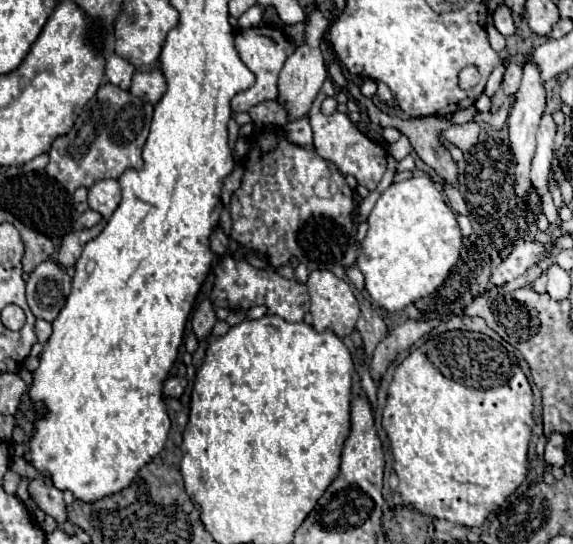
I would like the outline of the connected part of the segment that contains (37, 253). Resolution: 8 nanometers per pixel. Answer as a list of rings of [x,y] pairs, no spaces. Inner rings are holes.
[[[18,225],[18,231],[26,233],[26,253],[22,259],[22,267],[26,273],[30,273],[38,263],[46,261],[54,253],[54,245],[46,235],[42,235],[30,227]]]

